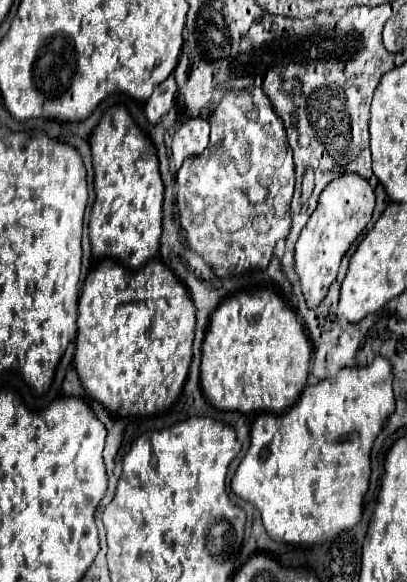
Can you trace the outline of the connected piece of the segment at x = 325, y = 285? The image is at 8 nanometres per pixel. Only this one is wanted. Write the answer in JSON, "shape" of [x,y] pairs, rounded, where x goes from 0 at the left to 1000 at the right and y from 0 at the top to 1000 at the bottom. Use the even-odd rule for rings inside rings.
{"shape":[[[840,299],[816,309],[781,340],[781,354],[762,371],[757,385],[742,392],[727,416],[727,467],[742,485],[742,502],[757,526],[781,526],[801,509],[811,488],[826,481],[830,454],[855,433],[865,416],[885,405],[914,375],[919,330],[909,316],[880,299]]]}

